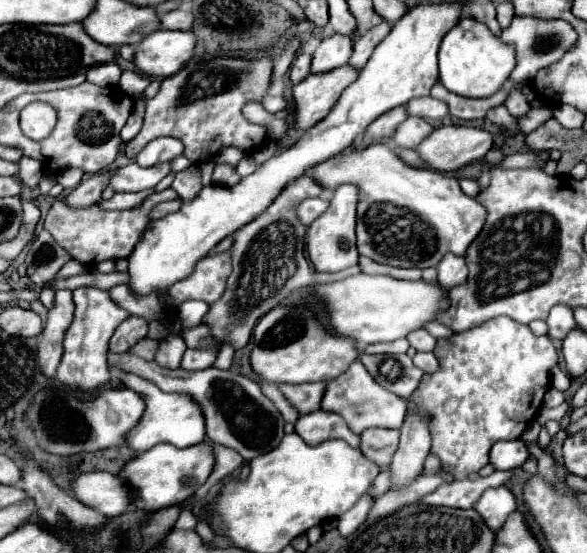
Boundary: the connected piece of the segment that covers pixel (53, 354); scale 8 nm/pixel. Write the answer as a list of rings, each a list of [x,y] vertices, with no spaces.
[[[56,291],[54,307],[48,311],[48,321],[42,333],[42,341],[38,345],[38,365],[46,377],[54,377],[58,363],[64,353],[64,337],[66,329],[74,319],[74,301],[72,291]]]

